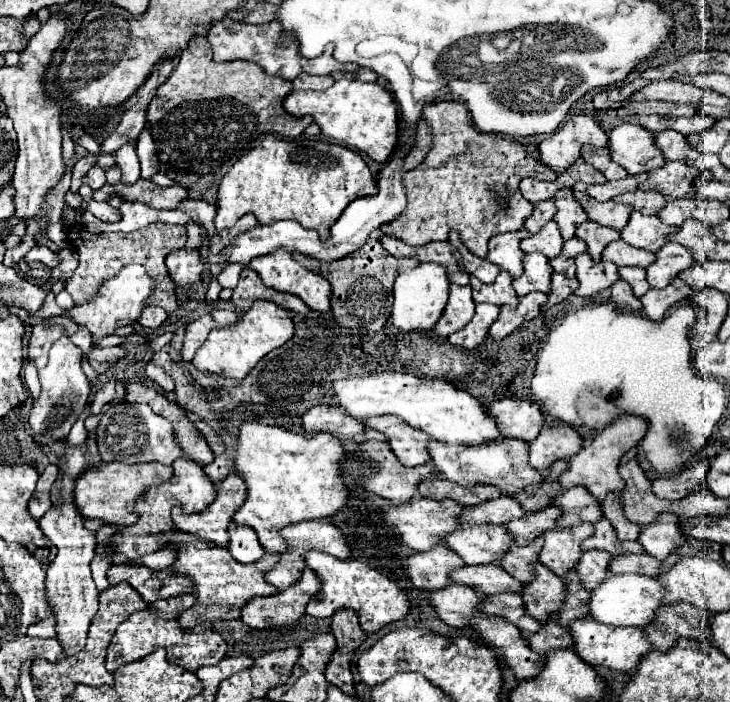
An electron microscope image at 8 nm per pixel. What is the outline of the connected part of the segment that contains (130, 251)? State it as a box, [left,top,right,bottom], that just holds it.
[65,223,187,315]

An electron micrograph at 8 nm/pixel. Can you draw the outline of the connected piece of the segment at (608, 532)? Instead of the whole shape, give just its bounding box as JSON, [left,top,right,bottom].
[581,517,643,555]

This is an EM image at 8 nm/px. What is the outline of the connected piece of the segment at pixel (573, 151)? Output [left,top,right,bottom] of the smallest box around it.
[539,113,607,173]

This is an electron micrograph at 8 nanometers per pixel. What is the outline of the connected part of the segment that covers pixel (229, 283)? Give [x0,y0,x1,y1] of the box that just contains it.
[215,265,241,287]

